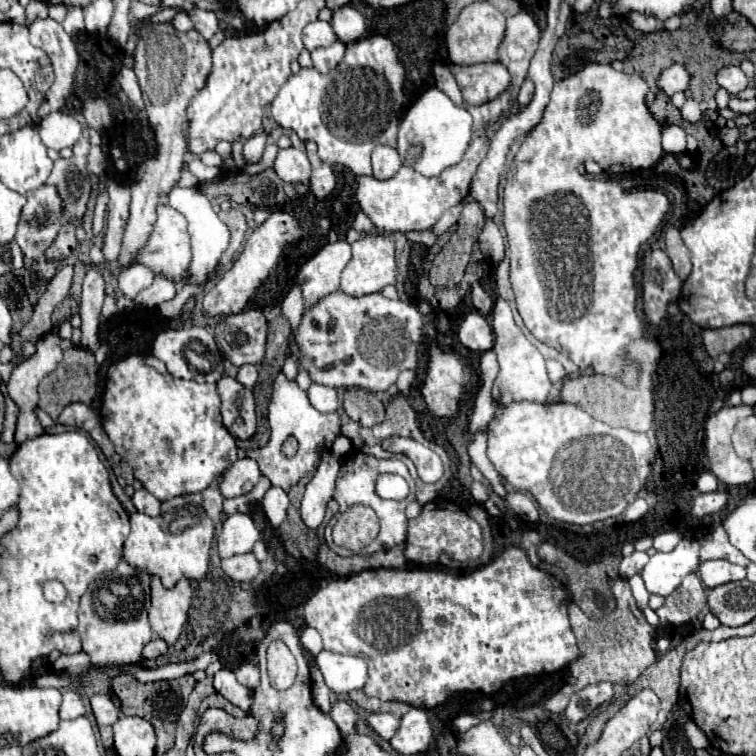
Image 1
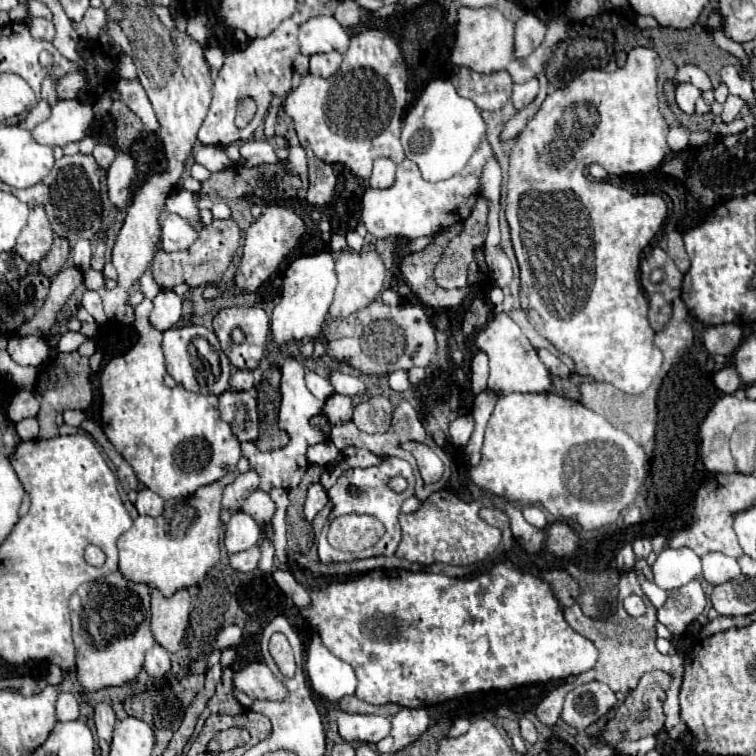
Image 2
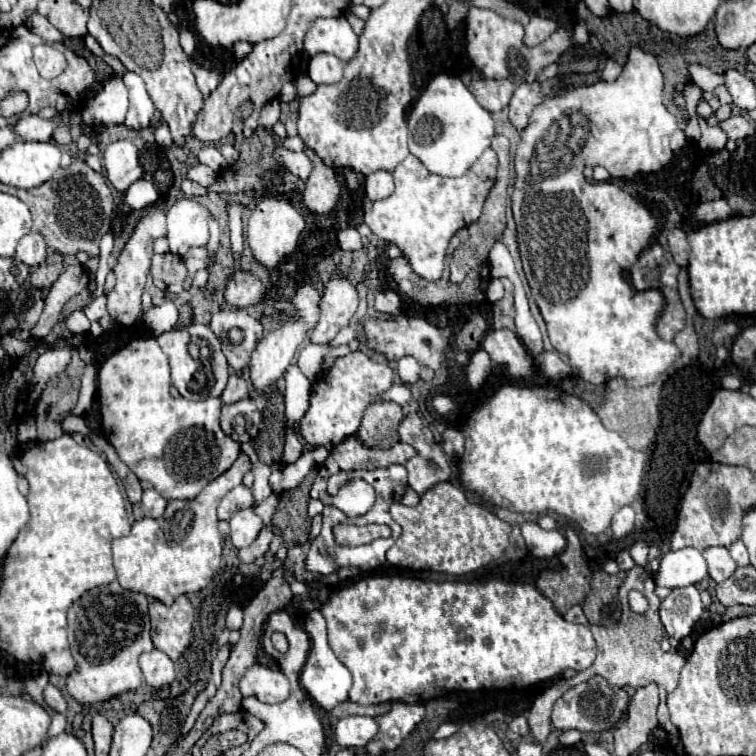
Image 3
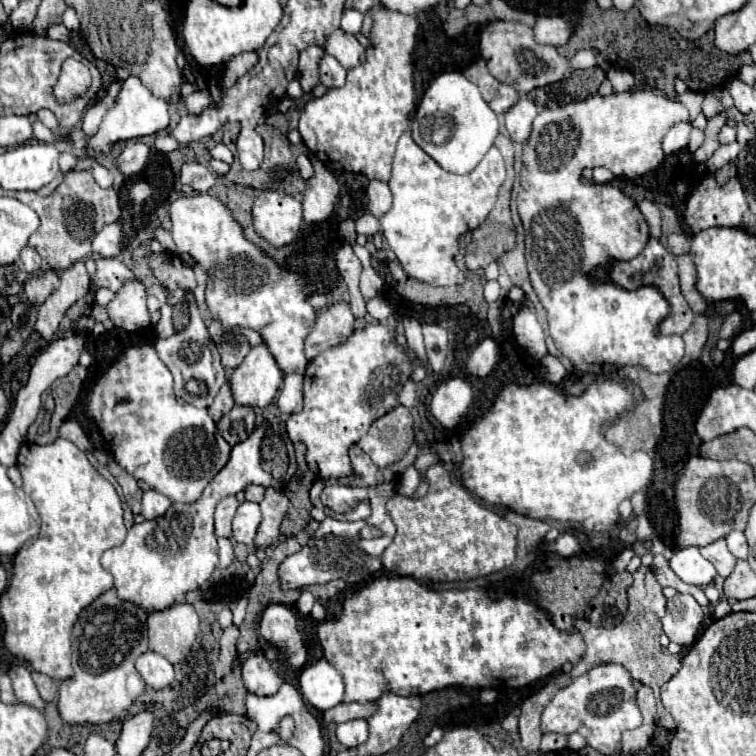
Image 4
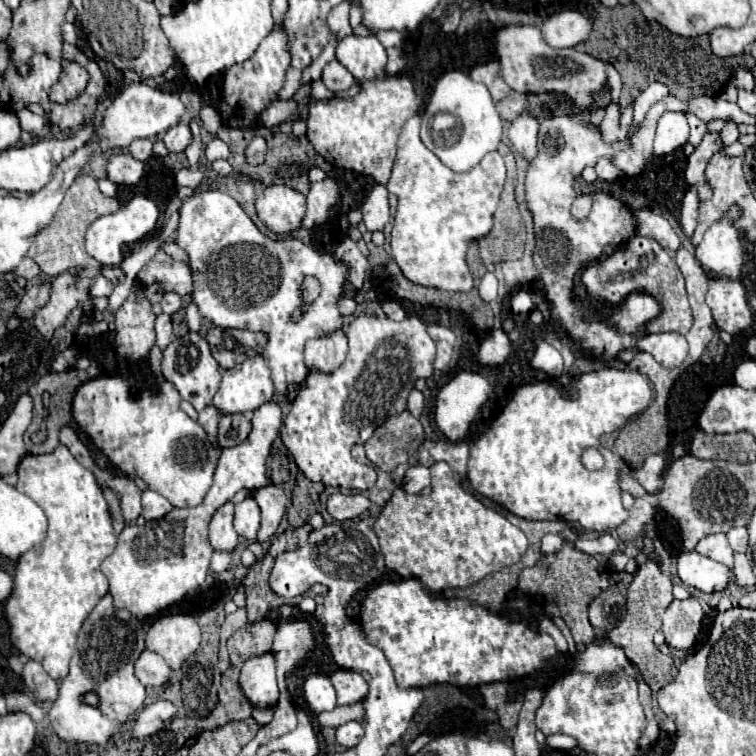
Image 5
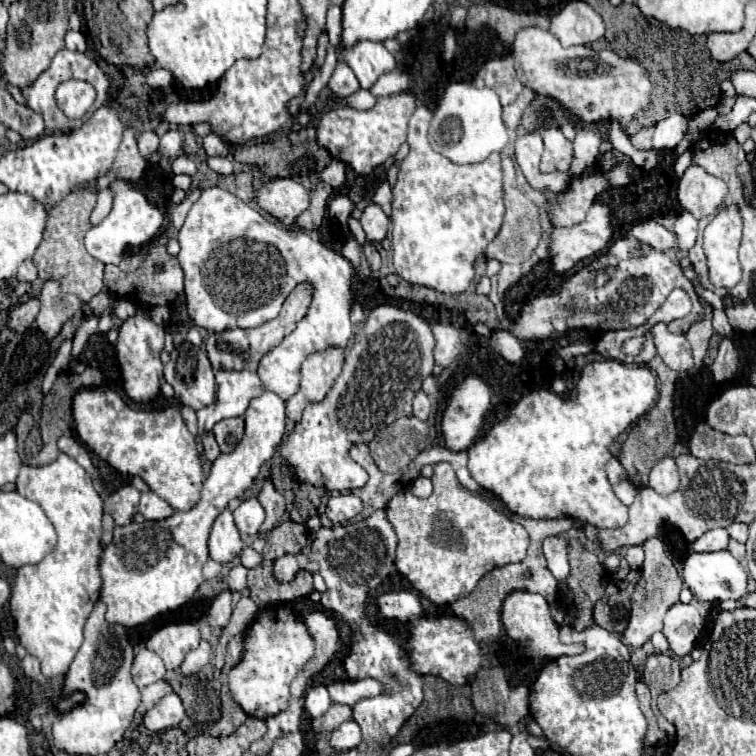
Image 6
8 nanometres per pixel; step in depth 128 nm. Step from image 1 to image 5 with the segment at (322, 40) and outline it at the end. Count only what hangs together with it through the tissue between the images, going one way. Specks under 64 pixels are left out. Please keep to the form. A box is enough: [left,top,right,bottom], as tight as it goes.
[336,36,386,80]

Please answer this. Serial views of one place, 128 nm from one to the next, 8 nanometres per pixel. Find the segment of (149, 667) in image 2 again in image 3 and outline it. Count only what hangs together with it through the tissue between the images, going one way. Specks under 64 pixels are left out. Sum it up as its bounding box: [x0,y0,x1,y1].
[140,648,176,688]

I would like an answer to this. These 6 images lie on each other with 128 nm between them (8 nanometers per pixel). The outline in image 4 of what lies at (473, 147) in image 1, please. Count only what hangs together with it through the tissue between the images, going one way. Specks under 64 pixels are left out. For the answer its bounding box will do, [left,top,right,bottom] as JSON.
[380,132,506,286]

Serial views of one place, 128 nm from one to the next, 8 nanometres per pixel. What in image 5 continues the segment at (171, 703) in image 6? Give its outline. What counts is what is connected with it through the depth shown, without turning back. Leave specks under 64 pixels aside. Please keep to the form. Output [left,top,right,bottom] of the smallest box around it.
[132,700,176,740]

